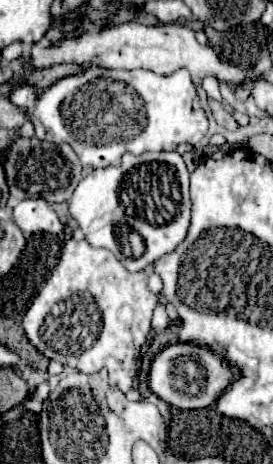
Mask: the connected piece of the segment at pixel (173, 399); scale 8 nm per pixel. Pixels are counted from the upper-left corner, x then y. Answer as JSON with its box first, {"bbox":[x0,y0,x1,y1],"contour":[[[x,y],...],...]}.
{"bbox":[150,344,234,410],"contour":[[[170,344],[154,360],[150,368],[150,388],[164,402],[178,410],[206,408],[216,402],[224,388],[234,380],[234,370],[212,350],[198,344]]]}

